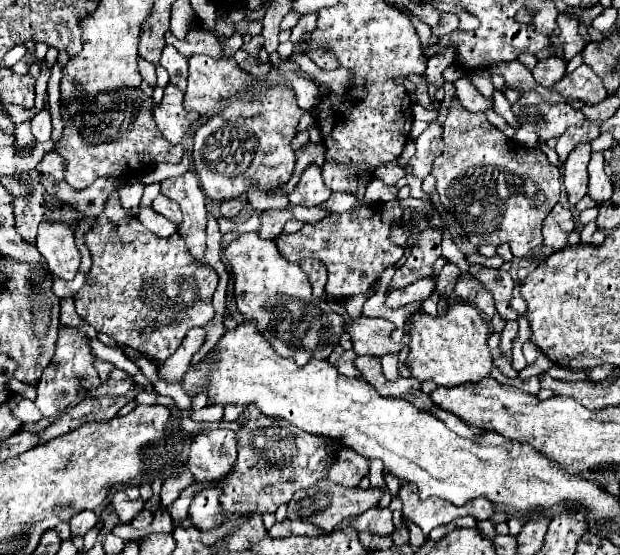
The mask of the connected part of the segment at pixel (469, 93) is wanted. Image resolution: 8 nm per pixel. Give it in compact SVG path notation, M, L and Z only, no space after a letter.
M469 75L459 77L453 85L455 85L455 93L457 93L459 103L461 103L467 111L473 111L473 113L475 113L475 111L485 111L485 109L493 107L493 103L489 103L489 99L485 101L483 95L475 89L475 85L473 85L473 81L471 81Z

